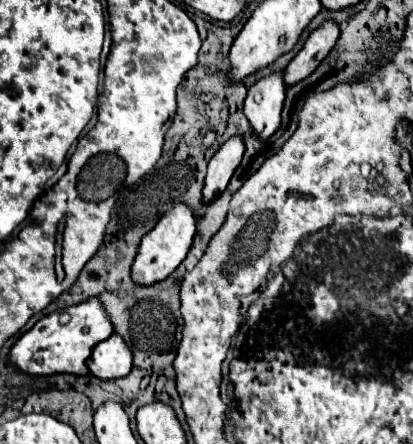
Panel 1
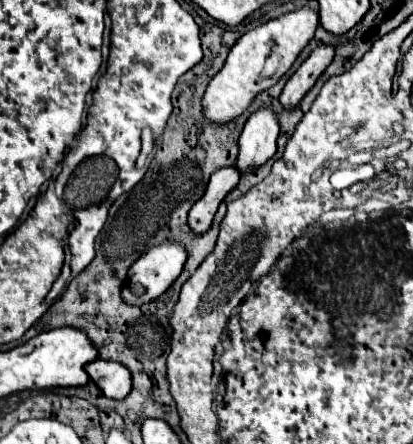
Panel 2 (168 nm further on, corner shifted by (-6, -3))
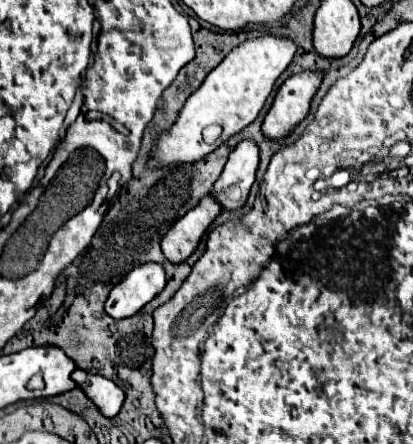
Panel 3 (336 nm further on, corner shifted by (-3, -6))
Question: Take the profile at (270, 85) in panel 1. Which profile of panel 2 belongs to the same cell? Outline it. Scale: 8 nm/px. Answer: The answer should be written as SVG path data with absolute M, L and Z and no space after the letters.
M262 107L250 115L238 139L238 157L234 163L242 175L254 171L254 167L260 167L276 153L278 131L278 119L270 107Z

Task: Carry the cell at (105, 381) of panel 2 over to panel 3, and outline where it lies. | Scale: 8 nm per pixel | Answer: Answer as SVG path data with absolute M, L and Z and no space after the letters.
M77 368L71 378L77 382L77 386L83 388L83 392L95 402L95 406L101 410L103 416L113 418L119 414L123 402L125 402L125 392L109 378L101 374L93 374L87 370Z

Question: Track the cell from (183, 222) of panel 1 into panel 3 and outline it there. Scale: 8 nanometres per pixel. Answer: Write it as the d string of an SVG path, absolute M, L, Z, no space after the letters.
M145 262L135 266L109 294L105 310L113 318L127 318L137 314L147 302L151 302L167 284L167 276L161 264Z

